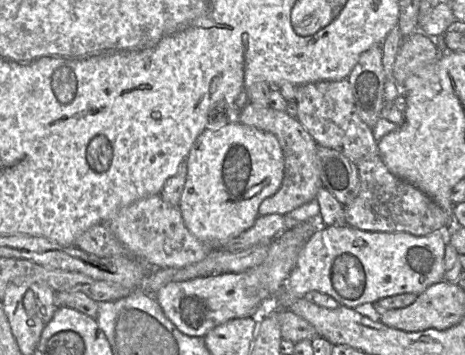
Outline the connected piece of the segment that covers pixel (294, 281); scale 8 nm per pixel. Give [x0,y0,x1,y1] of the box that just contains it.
[283,225,447,309]

